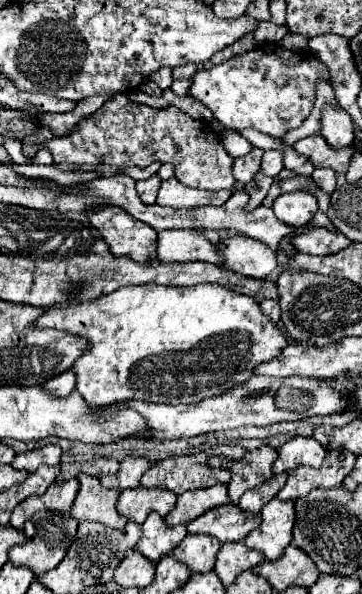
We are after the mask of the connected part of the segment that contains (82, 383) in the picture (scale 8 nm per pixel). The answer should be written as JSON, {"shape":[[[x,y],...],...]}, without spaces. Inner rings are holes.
{"shape":[[[216,283],[194,287],[122,287],[110,295],[102,295],[82,305],[46,309],[46,313],[34,321],[34,327],[52,327],[88,339],[88,349],[80,355],[80,359],[74,361],[70,369],[74,369],[76,375],[74,389],[92,409],[124,399],[164,405],[200,403],[246,383],[254,377],[254,369],[260,363],[272,361],[280,355],[280,349],[288,345],[286,335],[270,319],[266,319],[264,325],[264,313],[254,299]]]}

